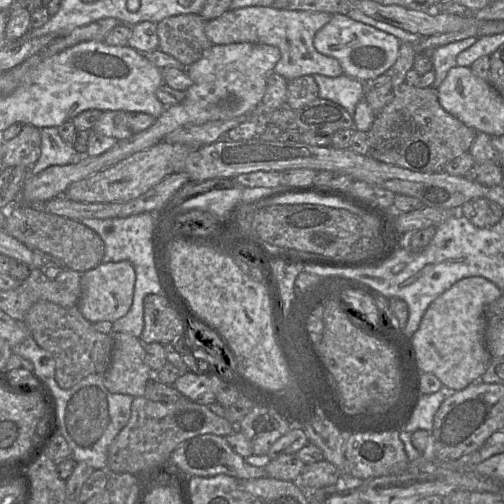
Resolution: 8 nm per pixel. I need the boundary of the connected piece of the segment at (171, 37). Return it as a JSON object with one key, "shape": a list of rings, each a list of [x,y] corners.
{"shape":[[[180,14],[157,23],[159,49],[180,61],[184,67],[203,57],[213,46],[205,34],[205,23],[199,14]]]}

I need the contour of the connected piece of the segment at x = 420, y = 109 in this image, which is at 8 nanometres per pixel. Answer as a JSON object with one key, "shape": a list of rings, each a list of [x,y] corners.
{"shape":[[[403,82],[397,87],[393,99],[374,118],[367,133],[368,156],[377,161],[415,172],[438,173],[443,171],[450,161],[469,152],[477,133],[441,107],[435,88],[432,86],[418,88]]]}

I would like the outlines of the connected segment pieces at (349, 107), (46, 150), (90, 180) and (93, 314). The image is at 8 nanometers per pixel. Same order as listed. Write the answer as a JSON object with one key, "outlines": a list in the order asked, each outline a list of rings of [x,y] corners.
{"outlines":[[[[345,74],[337,77],[313,76],[319,87],[319,98],[332,100],[354,115],[357,103],[363,99],[363,82]]],[[[57,127],[40,129],[41,154],[37,162],[28,170],[28,177],[39,174],[50,166],[67,165],[80,161],[88,155],[78,153],[73,145],[66,143]]],[[[161,141],[149,149],[132,154],[131,156],[123,159],[122,161],[103,171],[100,171],[85,179],[79,180],[78,182],[71,184],[65,190],[63,195],[70,200],[85,203],[131,201],[146,193],[149,189],[160,183],[168,175],[184,171],[184,159],[189,155],[192,150],[196,149],[198,148],[187,147],[181,144],[170,144]]],[[[129,261],[101,263],[82,274],[81,294],[77,307],[92,324],[101,321],[114,323],[124,317],[132,306],[135,280],[135,270]]]]}

